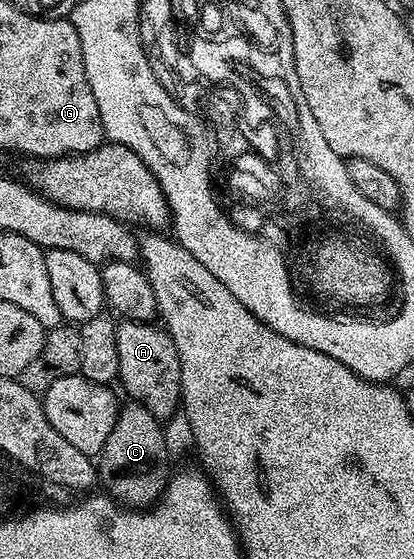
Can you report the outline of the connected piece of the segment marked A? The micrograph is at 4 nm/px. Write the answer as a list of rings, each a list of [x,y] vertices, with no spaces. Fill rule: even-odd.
[[[123,321],[115,330],[115,338],[117,339],[117,363],[119,364],[118,384],[123,384],[124,391],[131,396],[128,398],[130,398],[134,404],[140,405],[149,411],[150,415],[153,415],[160,423],[166,423],[170,417],[175,416],[181,409],[181,398],[179,396],[179,392],[181,391],[181,369],[179,367],[179,360],[177,359],[177,347],[173,343],[173,339],[167,333],[166,328],[149,321]]]

